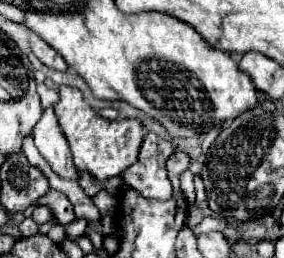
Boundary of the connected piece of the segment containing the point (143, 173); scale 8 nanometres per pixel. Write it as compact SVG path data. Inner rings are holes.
M147 133L137 163L121 173L123 181L147 199L171 199L171 183L167 179L165 163L175 149L171 139Z

